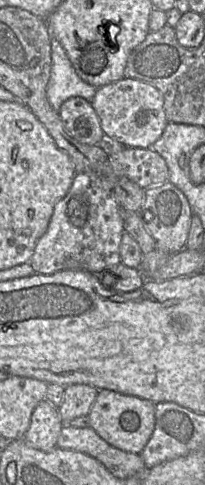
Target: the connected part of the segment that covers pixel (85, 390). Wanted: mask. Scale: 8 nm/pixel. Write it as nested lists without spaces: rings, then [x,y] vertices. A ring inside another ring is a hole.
[[[87,384],[68,385],[64,389],[64,396],[58,408],[63,426],[74,418],[87,416],[98,390]]]

